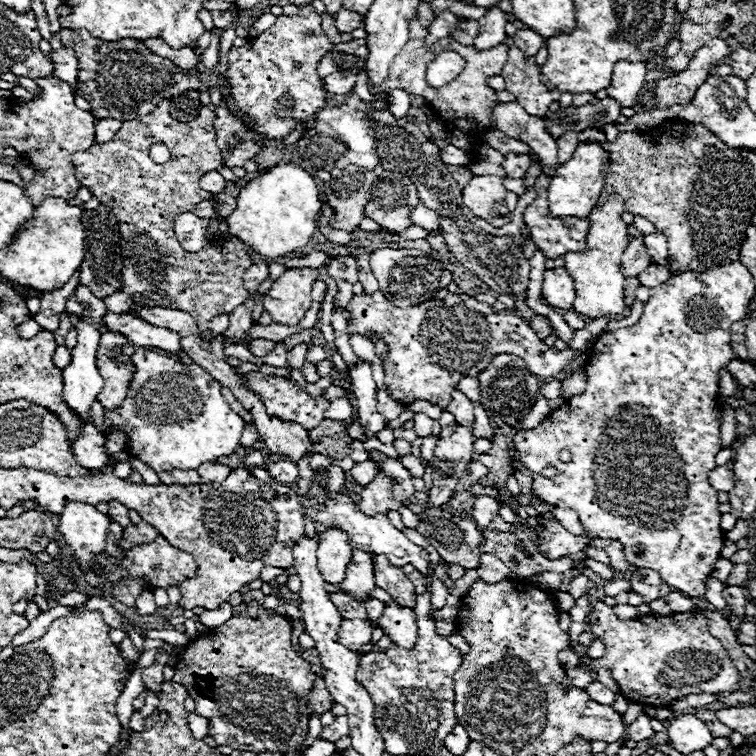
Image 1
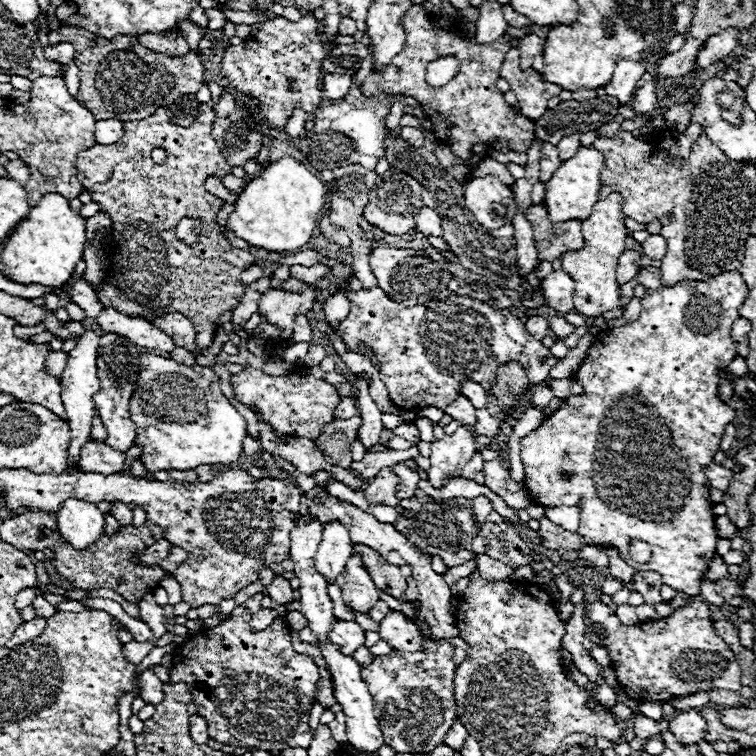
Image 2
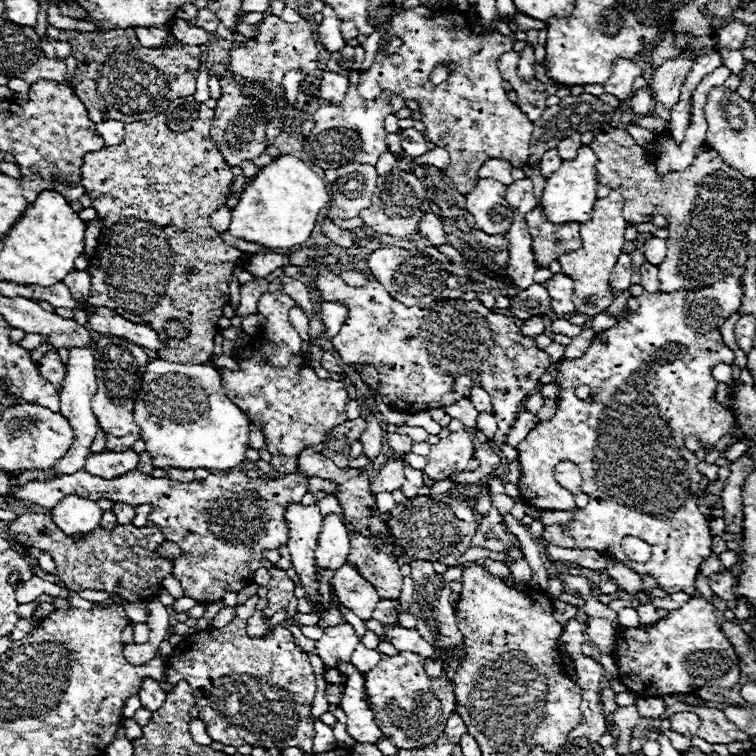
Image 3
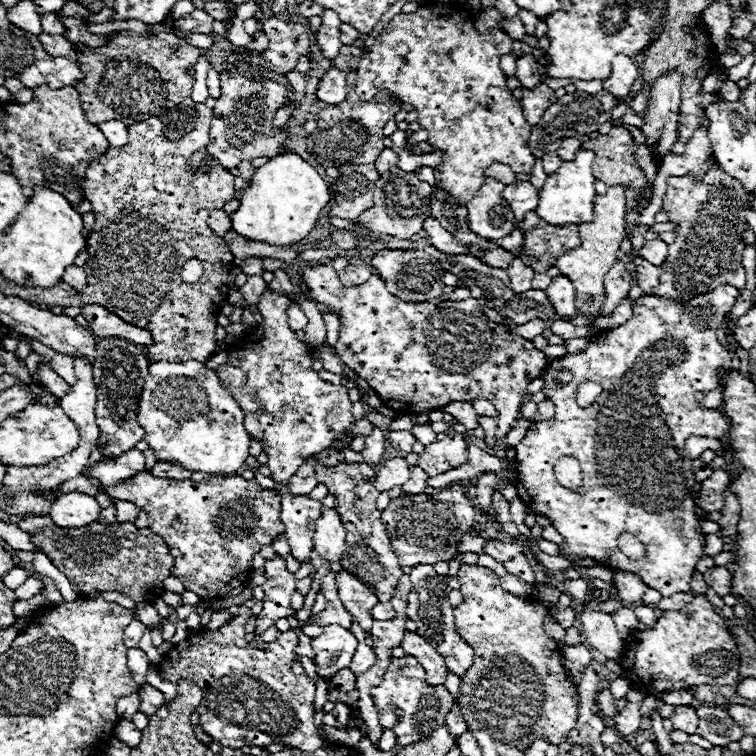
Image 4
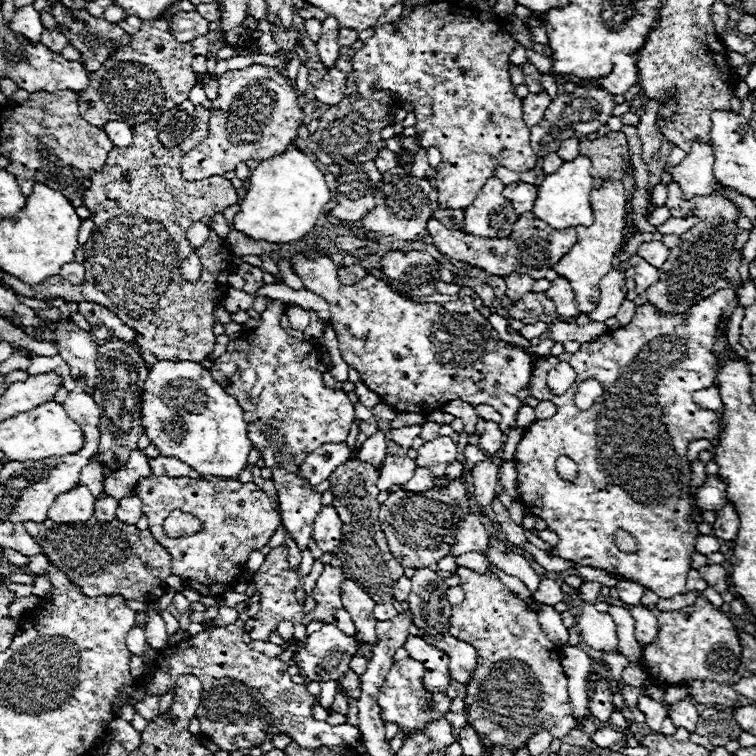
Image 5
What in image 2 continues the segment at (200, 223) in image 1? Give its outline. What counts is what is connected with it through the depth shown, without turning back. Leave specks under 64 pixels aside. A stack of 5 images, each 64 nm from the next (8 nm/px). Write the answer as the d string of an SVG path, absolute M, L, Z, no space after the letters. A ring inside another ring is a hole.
M182 218L180 224L176 226L176 234L180 236L180 240L184 240L184 244L196 242L198 230L200 230L200 222L196 218Z

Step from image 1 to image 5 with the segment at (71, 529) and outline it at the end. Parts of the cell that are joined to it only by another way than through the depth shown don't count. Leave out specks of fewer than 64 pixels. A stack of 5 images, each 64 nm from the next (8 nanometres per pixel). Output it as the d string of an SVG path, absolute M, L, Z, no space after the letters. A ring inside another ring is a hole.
M84 484L56 496L48 510L48 518L58 524L76 524L92 518L94 512L94 496Z

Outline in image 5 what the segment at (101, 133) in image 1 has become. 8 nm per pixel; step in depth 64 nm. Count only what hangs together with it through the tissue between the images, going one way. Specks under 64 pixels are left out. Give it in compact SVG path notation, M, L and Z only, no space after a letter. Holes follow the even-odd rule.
M112 122L104 126L104 132L108 132L108 138L112 140L112 144L116 148L126 148L132 144L134 136L132 136L132 128L128 128L128 124L124 122Z

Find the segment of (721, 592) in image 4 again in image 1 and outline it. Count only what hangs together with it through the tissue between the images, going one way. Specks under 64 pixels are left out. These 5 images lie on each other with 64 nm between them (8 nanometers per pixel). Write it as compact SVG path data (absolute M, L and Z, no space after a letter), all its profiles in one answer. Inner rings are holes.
M724 584L724 590L722 590L722 596L726 598L728 606L732 608L732 612L736 616L744 616L744 606L746 606L746 596L744 596L744 588L740 586L732 586L732 584Z

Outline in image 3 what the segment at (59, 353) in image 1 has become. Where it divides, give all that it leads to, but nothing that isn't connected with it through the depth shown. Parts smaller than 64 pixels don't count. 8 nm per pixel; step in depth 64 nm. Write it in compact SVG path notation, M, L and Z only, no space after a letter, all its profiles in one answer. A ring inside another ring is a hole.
M52 350L52 352L46 352L40 362L38 362L38 372L44 380L48 380L50 384L56 386L56 390L62 390L62 384L64 384L64 366L60 364L58 360L58 354Z

